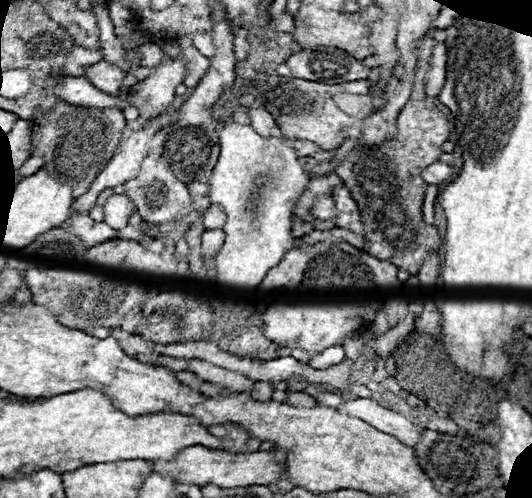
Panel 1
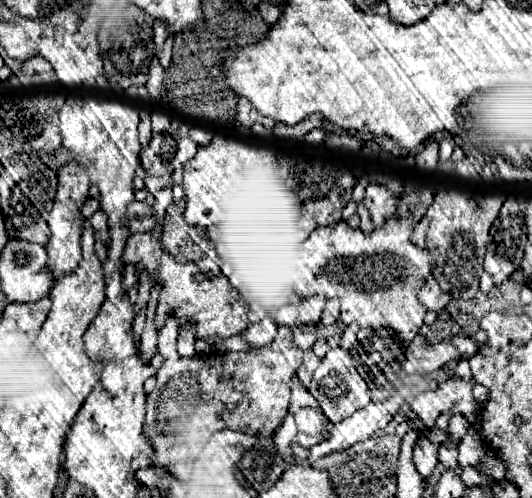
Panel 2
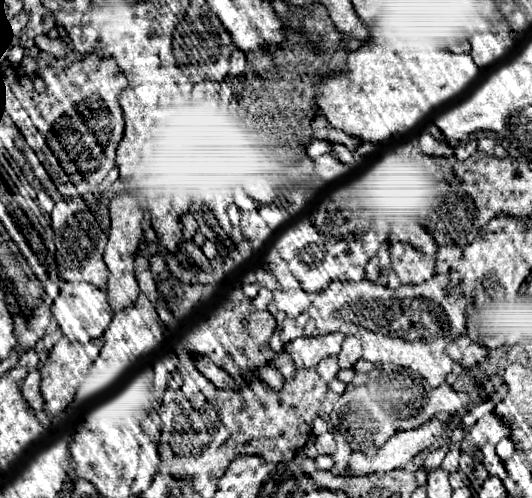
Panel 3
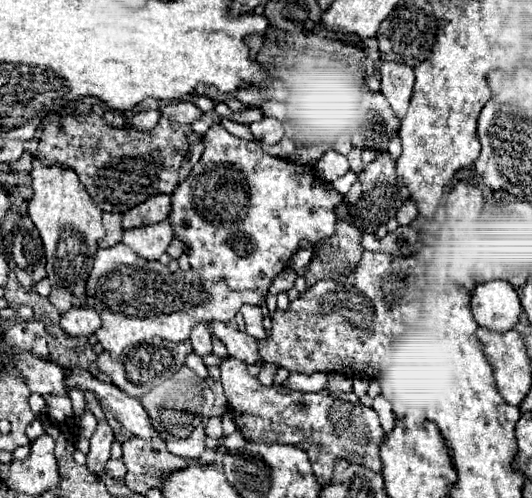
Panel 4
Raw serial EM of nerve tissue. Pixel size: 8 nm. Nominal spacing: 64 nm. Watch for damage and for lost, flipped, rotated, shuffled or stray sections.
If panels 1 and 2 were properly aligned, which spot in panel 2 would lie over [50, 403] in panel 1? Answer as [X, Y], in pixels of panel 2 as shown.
[66, 418]

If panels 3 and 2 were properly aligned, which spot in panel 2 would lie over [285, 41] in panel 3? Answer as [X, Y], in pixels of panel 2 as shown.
[212, 30]

